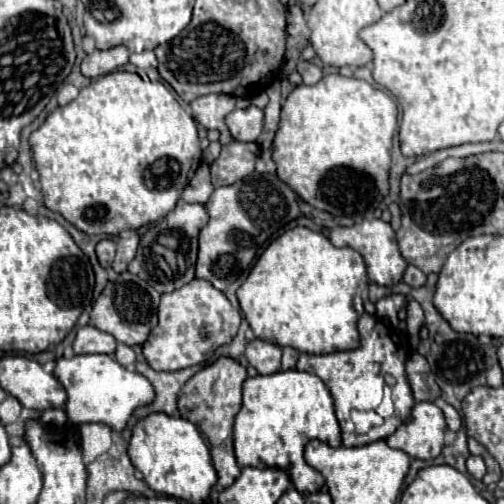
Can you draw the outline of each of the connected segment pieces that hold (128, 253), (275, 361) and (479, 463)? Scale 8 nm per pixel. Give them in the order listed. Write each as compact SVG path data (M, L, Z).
M135 231L119 233L119 237L117 237L117 255L115 255L115 261L113 261L113 271L115 273L127 271L129 261L135 257L137 245L139 245L139 235Z
M255 339L247 345L245 359L259 371L259 375L271 375L281 369L281 347L263 339Z
M471 455L471 457L467 459L467 471L469 471L471 477L475 477L475 479L483 479L483 475L485 475L485 461L483 461L481 457Z

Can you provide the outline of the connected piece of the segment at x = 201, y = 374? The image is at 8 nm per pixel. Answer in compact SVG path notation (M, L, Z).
M219 357L215 363L197 371L183 385L181 395L177 399L177 409L181 417L187 417L193 425L197 425L199 431L205 435L205 439L211 443L213 465L219 471L219 481L215 485L215 491L229 487L241 473L241 467L237 465L233 453L233 419L241 409L241 387L245 379L247 379L247 369L239 361L231 357Z

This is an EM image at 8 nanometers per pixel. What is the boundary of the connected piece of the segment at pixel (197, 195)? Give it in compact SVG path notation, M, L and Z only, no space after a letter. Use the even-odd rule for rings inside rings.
M201 163L199 169L195 171L193 179L187 183L185 191L183 191L183 199L187 203L205 203L213 193L213 185L211 185L211 177L209 177L209 165Z

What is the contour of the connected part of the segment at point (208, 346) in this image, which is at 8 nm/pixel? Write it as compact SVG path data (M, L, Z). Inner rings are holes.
M193 279L179 291L161 295L159 323L151 331L149 339L143 343L143 355L145 355L147 363L151 363L151 367L155 367L157 371L177 371L177 369L185 369L191 365L205 365L207 359L211 357L207 353L211 353L219 345L231 341L239 329L239 323L241 323L239 311L229 303L229 299L219 289L215 289L211 283L207 283L203 279Z

